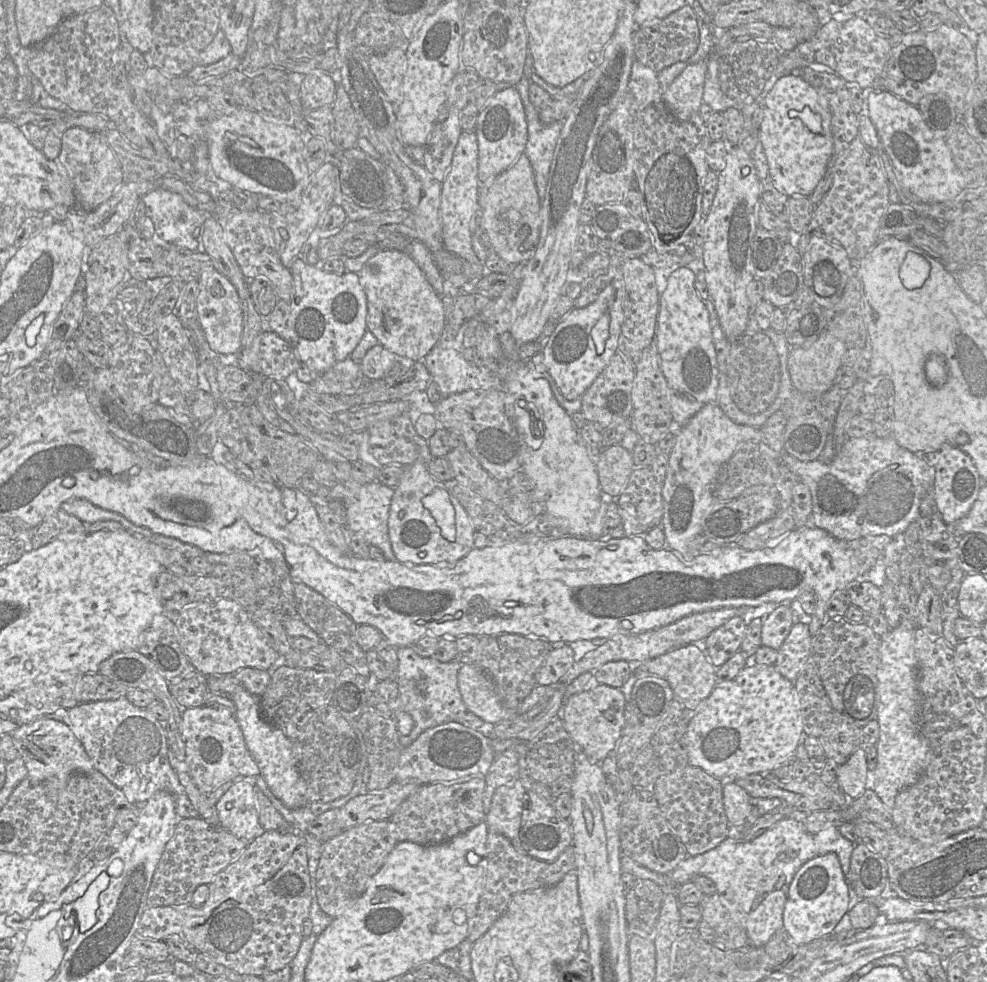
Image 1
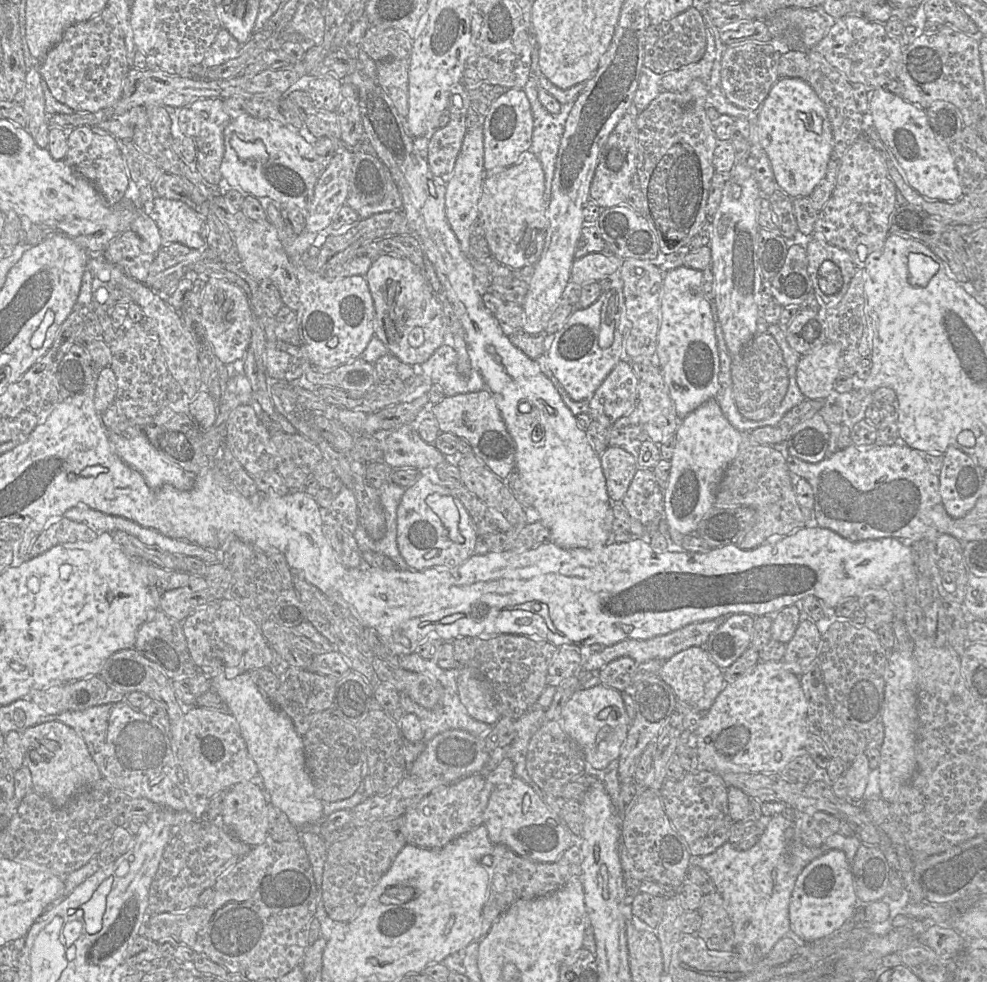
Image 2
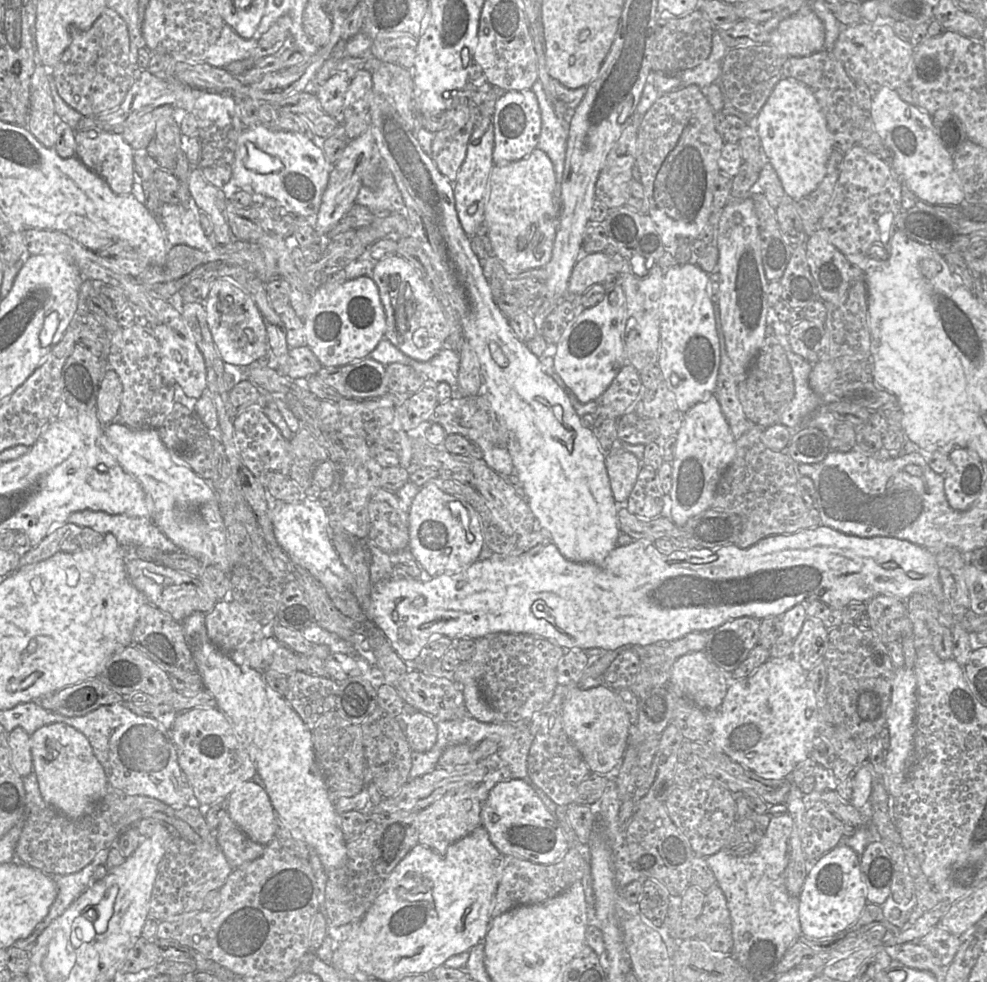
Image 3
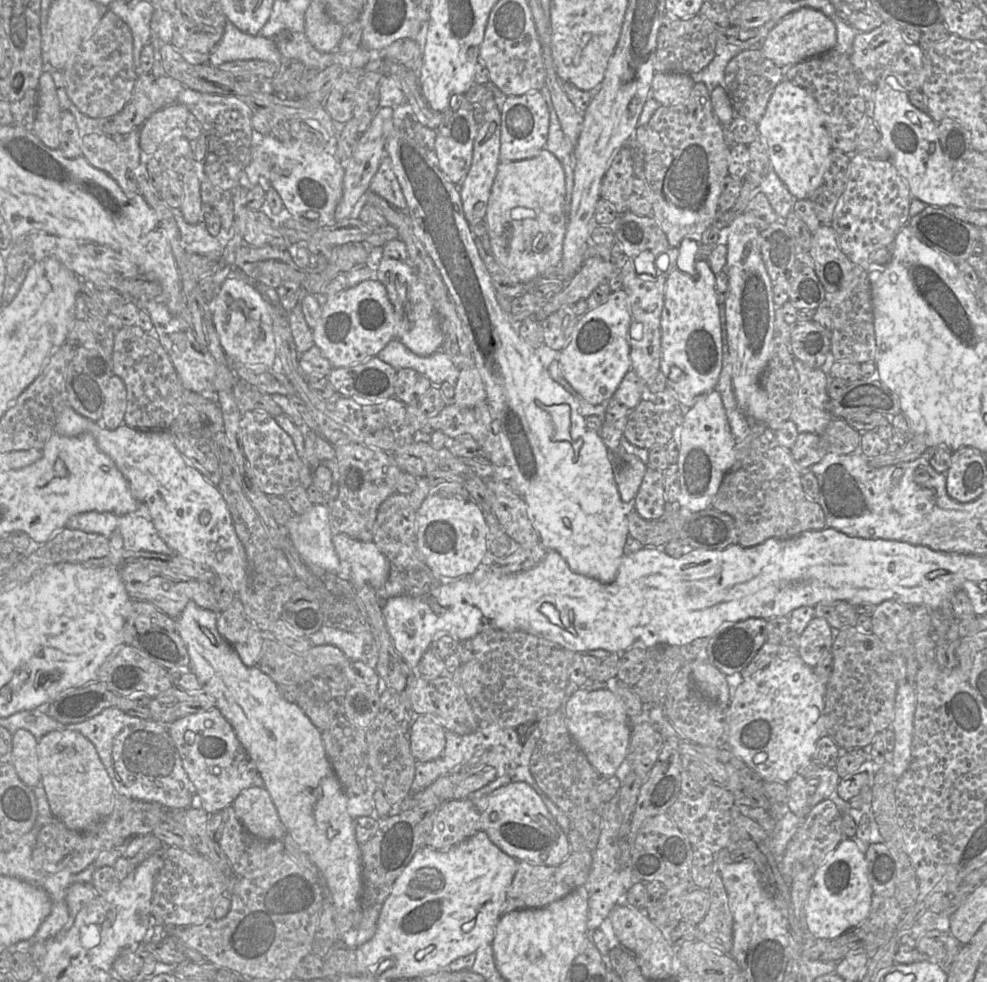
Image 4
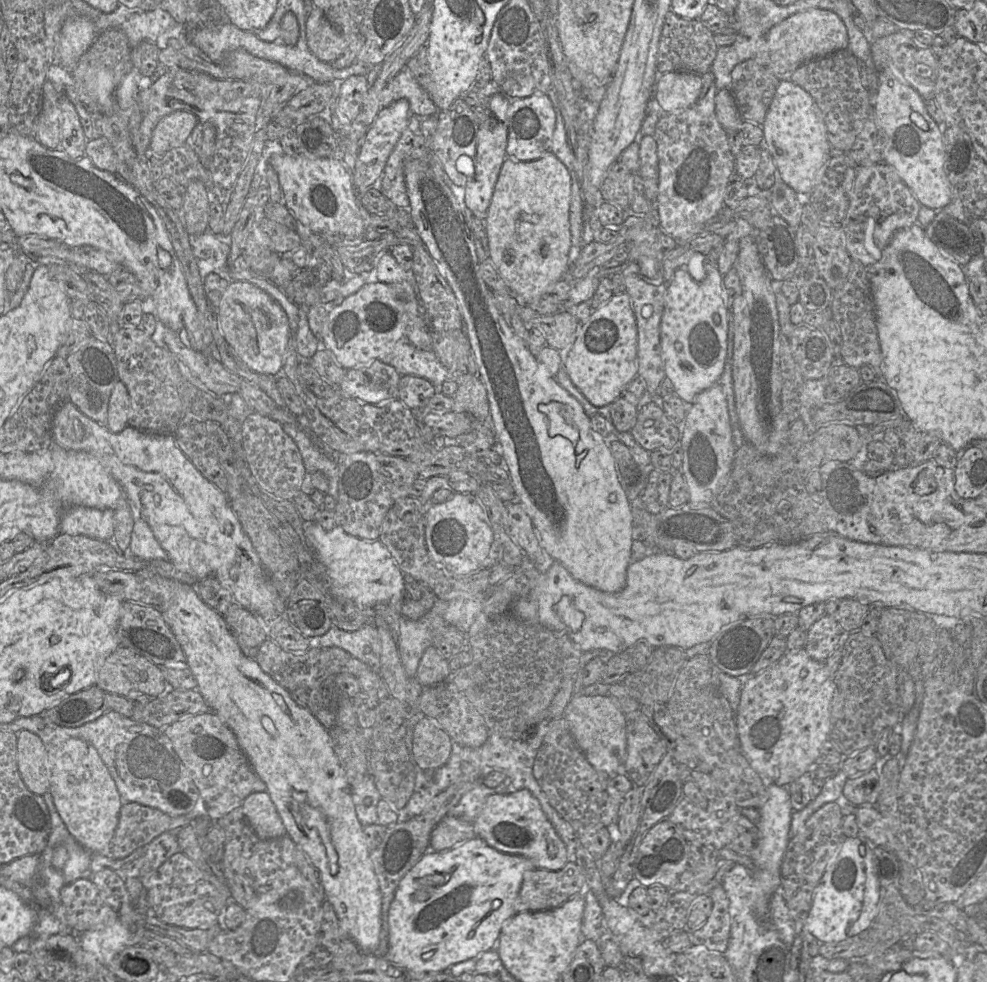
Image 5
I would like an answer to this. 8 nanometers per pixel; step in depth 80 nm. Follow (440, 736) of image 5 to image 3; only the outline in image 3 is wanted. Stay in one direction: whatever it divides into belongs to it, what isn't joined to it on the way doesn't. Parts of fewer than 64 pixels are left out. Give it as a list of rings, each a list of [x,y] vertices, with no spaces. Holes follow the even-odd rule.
[[[417,713],[409,717],[405,737],[411,750],[426,752],[432,749],[437,740],[436,722],[426,714]]]

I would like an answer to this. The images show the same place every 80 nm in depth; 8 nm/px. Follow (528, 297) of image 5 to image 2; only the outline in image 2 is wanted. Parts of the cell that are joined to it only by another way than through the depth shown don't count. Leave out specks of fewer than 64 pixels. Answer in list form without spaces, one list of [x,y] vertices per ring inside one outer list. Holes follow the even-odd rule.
[[[526,151],[521,159],[510,167],[485,172],[479,201],[479,218],[483,223],[492,256],[498,261],[514,268],[523,268],[537,263],[543,252],[548,228],[544,192],[545,174],[541,162],[532,152]]]

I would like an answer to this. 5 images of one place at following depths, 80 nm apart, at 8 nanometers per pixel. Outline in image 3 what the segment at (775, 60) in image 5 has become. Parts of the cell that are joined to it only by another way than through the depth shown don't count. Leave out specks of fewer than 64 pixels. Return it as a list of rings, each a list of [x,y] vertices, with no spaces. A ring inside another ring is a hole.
[[[796,13],[779,23],[768,43],[784,58],[809,56],[824,48],[825,27],[814,13]]]

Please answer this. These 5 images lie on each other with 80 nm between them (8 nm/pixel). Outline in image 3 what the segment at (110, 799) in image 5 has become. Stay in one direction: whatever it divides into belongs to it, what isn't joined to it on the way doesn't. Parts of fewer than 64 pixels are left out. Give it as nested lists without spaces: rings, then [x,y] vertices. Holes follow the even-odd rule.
[[[62,722],[44,725],[30,736],[30,744],[33,771],[49,807],[68,818],[78,819],[104,796],[107,777],[88,739],[80,731]]]

